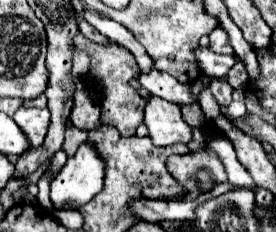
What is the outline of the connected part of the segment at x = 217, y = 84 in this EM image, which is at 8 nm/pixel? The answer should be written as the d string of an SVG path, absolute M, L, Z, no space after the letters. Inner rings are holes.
M216 78L210 84L210 90L212 90L212 96L216 98L216 102L220 104L220 108L228 108L228 104L232 102L232 86L226 80Z

